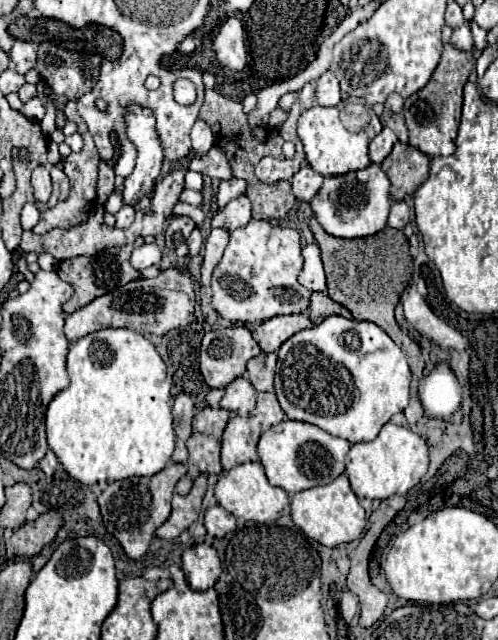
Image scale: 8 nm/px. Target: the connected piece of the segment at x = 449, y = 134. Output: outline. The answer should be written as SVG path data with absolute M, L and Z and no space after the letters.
M445 44L441 62L433 72L429 84L421 92L405 100L403 116L409 128L409 144L427 154L429 158L451 156L455 152L455 138L463 106L463 86L467 84L473 68L475 68L475 56L471 52L453 48L453 44Z

